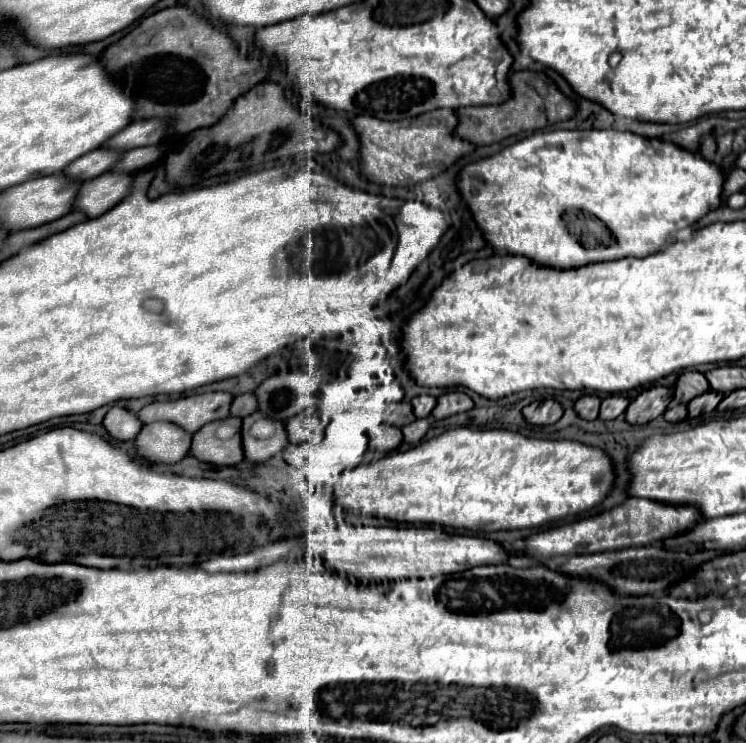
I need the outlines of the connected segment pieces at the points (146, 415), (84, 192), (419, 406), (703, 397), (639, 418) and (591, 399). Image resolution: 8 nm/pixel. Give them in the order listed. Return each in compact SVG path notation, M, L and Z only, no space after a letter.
M207 392L175 400L151 402L139 410L139 420L143 424L151 422L173 422L187 432L197 432L201 426L223 420L229 416L229 406L233 396L227 392Z
M111 172L87 180L81 184L71 210L79 210L85 212L89 218L97 218L127 196L127 192L131 190L131 182L133 182L131 174L111 174Z
M421 394L421 396L415 396L415 398L411 400L415 416L417 416L417 418L427 418L427 416L431 414L431 410L435 408L435 402L437 402L437 400L435 400L433 396L429 396L429 394Z
M709 390L709 392L705 392L705 394L699 394L699 396L695 396L695 398L687 404L687 412L689 412L691 418L701 416L701 414L707 414L707 412L713 412L715 406L721 402L721 398L723 398L723 394L713 392L713 390Z
M653 386L649 390L643 390L627 406L625 420L629 424L647 424L647 422L659 418L667 410L669 402L671 402L671 390L667 390L663 386Z
M587 394L587 396L581 396L575 404L573 404L573 410L577 412L579 418L583 420L595 420L597 418L597 410L599 410L599 398L593 396L593 394Z

